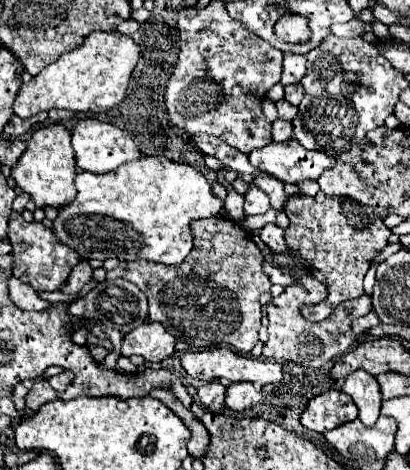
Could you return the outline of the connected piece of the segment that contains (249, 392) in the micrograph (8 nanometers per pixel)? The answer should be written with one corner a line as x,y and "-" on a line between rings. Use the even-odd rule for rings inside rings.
230,383
226,391
226,405
242,413
246,409
252,409
260,401
260,389
252,383

